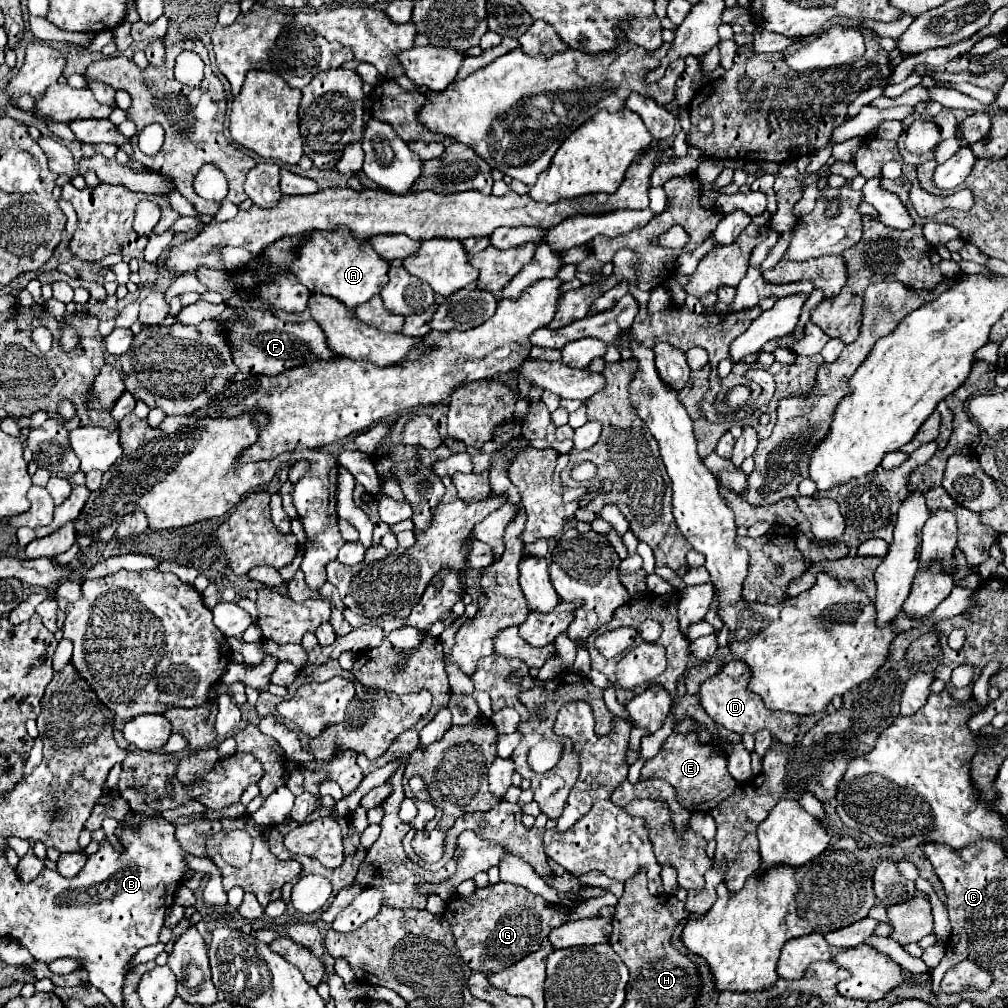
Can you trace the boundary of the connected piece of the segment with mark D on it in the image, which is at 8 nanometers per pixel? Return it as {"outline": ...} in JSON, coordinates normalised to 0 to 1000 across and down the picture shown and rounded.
{"outline":[[[725,656],[725,658],[721,658],[715,664],[715,668],[711,668],[709,672],[701,674],[695,680],[693,693],[695,693],[697,703],[711,715],[711,719],[715,719],[721,725],[737,729],[737,727],[751,727],[755,723],[763,723],[767,727],[767,731],[773,733],[775,737],[783,737],[783,739],[789,737],[789,731],[793,727],[795,711],[787,709],[787,707],[777,707],[777,705],[765,705],[765,703],[761,703],[757,699],[757,693],[751,688],[747,688],[747,686],[741,684],[743,674],[745,674],[743,662],[737,656]]]}

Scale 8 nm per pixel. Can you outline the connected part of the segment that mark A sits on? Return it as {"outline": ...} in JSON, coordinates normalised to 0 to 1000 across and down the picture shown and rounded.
{"outline":[[[336,225],[330,229],[311,229],[307,237],[297,241],[293,251],[295,259],[287,263],[285,269],[293,273],[309,291],[338,297],[348,307],[364,301],[382,285],[382,281],[386,281],[384,271],[388,261],[372,251],[366,237],[350,235],[344,225]]]}

